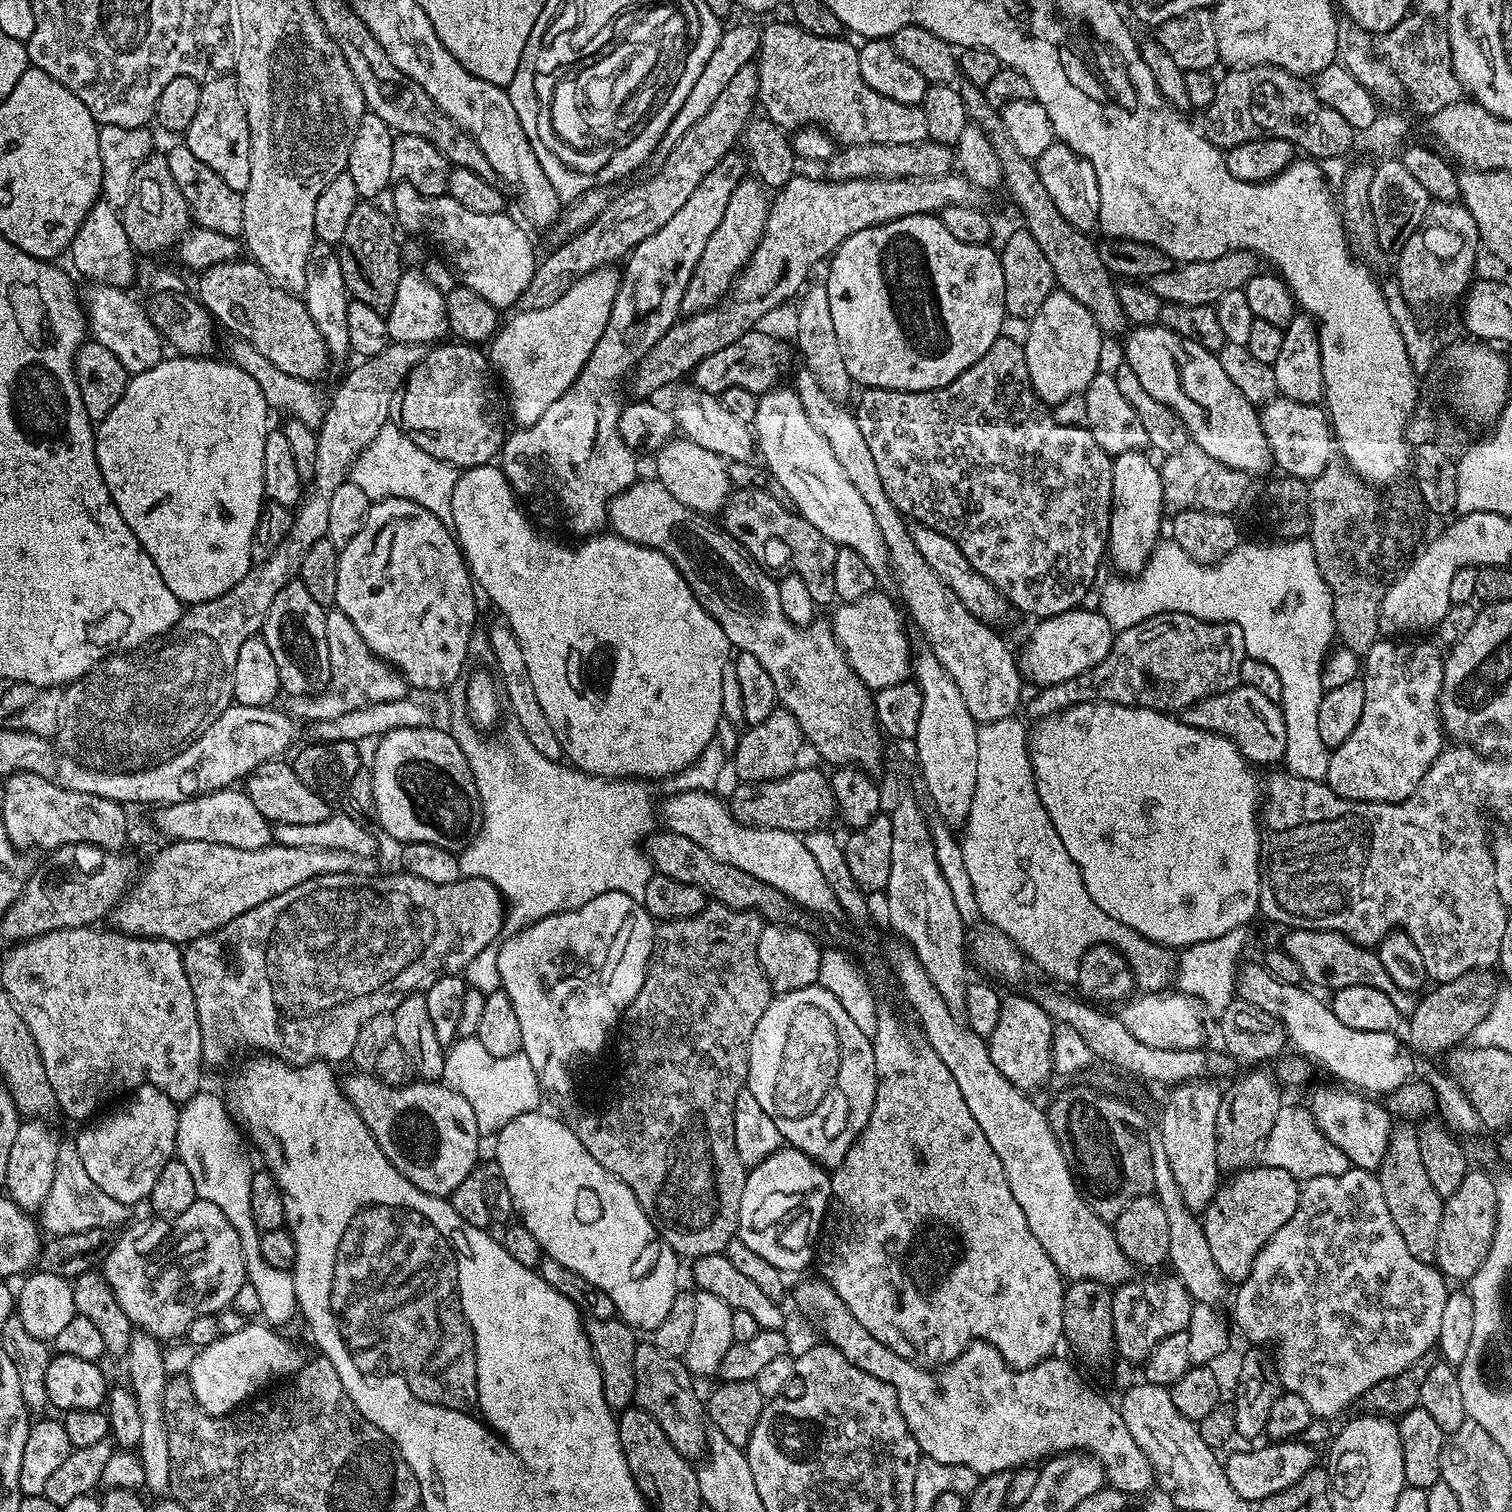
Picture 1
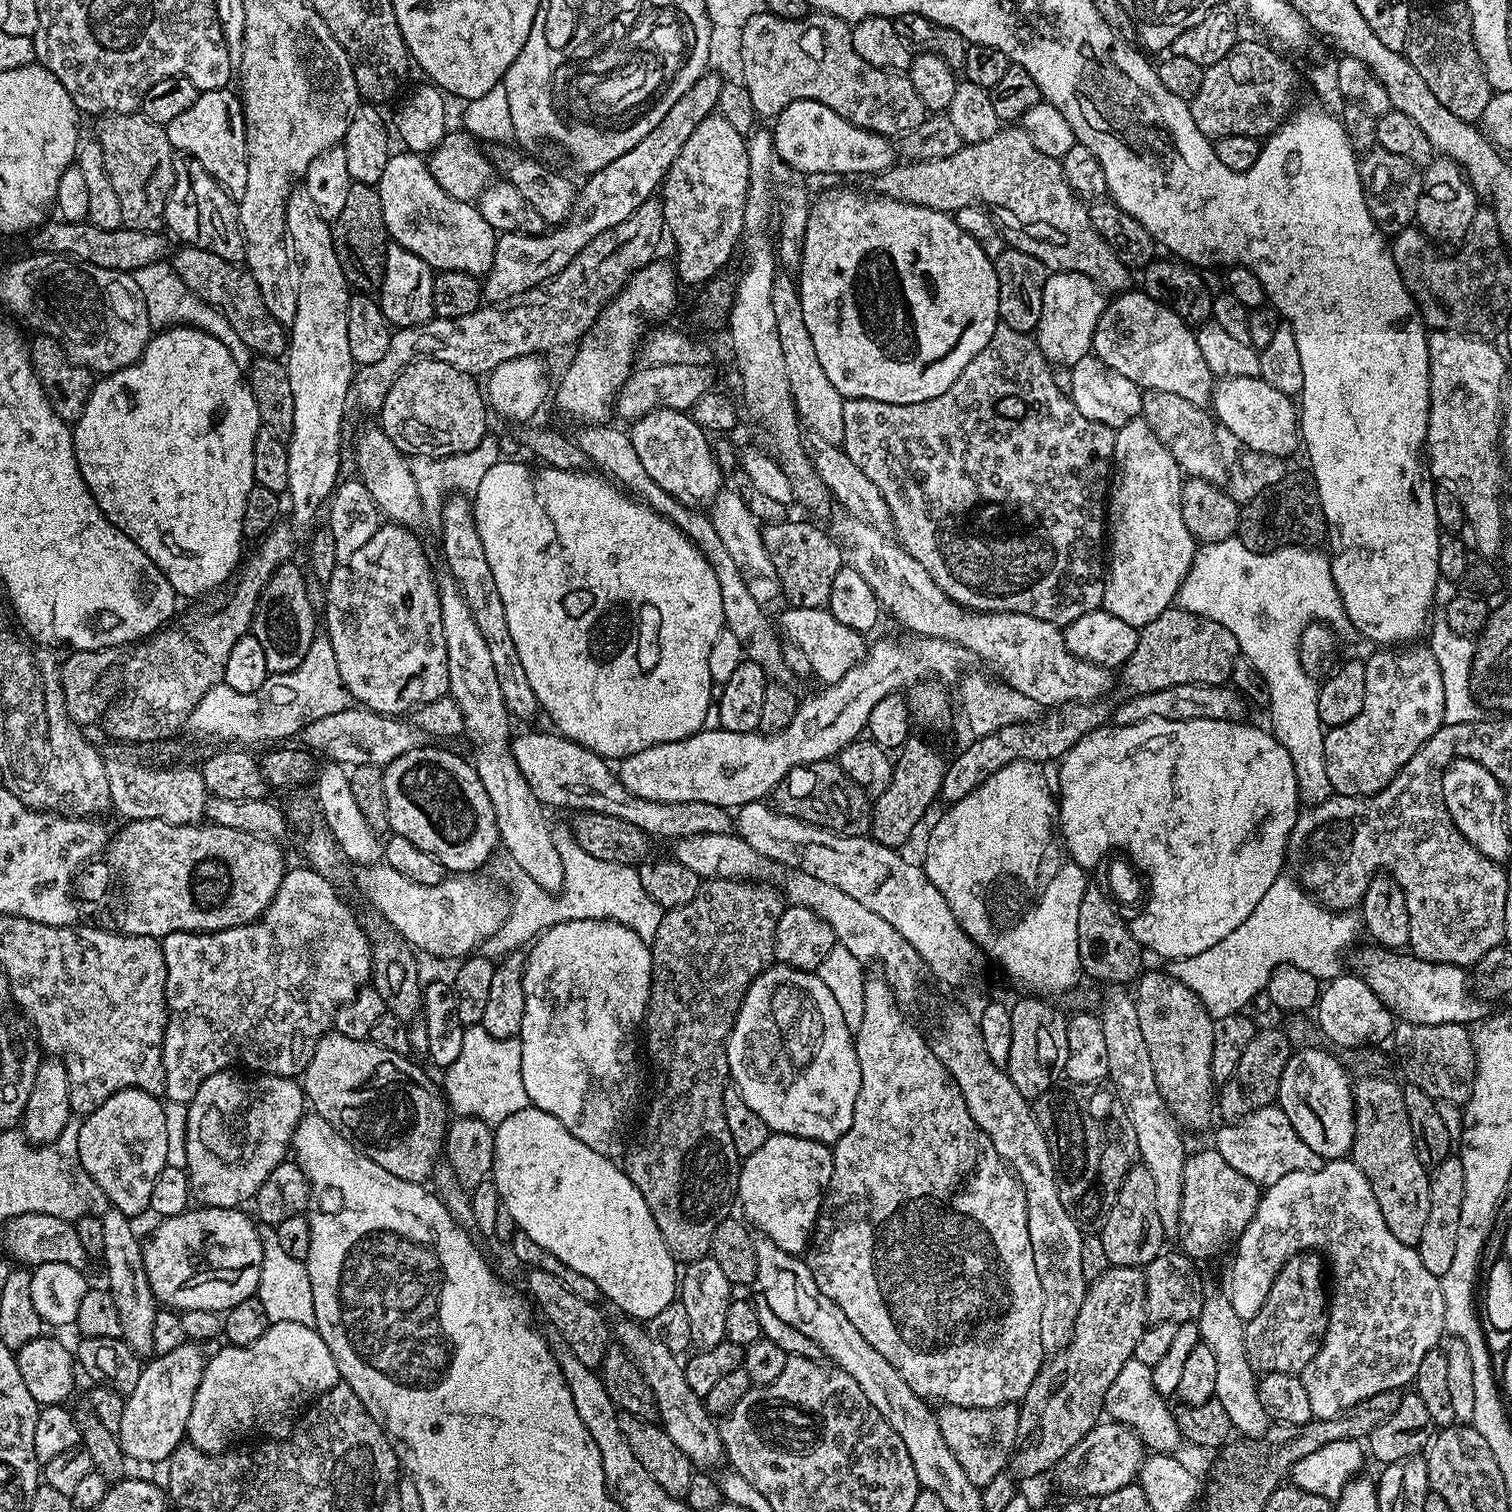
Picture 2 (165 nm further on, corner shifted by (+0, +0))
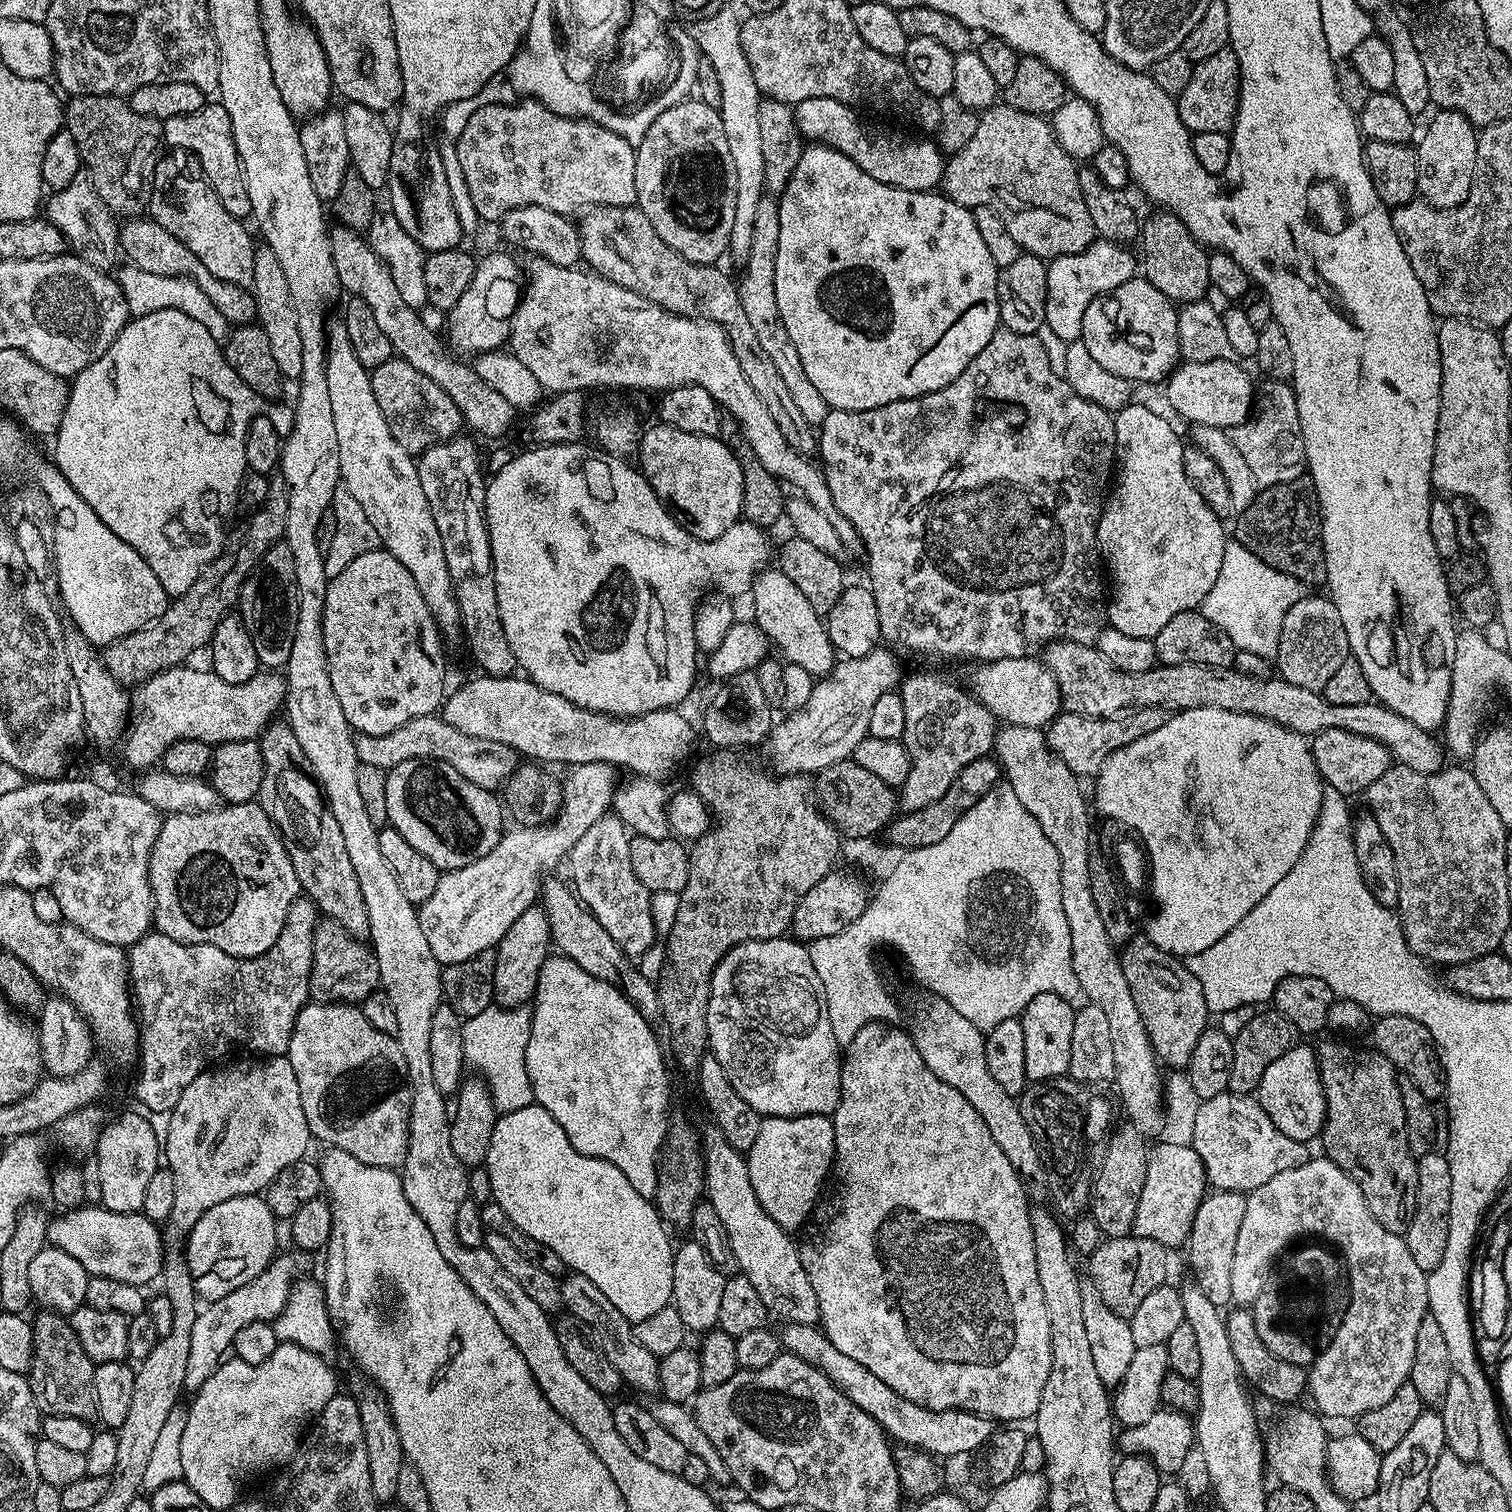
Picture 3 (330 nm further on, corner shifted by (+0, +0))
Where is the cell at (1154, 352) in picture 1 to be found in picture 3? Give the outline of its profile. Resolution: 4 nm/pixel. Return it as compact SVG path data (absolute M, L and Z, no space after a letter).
M1143 278L1127 280L1105 296L1094 298L1080 320L1080 339L1101 366L1129 382L1163 381L1181 359L1177 305Z

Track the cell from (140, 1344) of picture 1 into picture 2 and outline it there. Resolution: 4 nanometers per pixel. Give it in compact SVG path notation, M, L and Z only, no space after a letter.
M115 1210L105 1211L100 1216L100 1221L102 1222L102 1242L104 1243L102 1259L104 1259L104 1268L108 1271L106 1291L114 1298L114 1306L118 1306L118 1314L122 1321L122 1339L136 1351L137 1356L151 1357L154 1346L154 1318L158 1311L158 1301L155 1294L152 1293L150 1278L144 1269L144 1250L141 1237L136 1237L136 1232L132 1229L133 1221Z

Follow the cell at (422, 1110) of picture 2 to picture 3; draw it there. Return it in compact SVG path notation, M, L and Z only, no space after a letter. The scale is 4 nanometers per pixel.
M309 1002L304 1005L298 1018L294 1022L294 1030L290 1038L287 1053L290 1066L294 1066L294 1078L298 1078L298 1090L302 1094L302 1110L306 1110L306 1122L313 1137L317 1141L325 1140L325 1145L341 1148L346 1154L358 1158L366 1166L375 1168L403 1169L408 1157L408 1131L410 1130L410 1102L412 1101L412 1087L408 1084L406 1058L402 1058L402 1046L398 1046L396 1037L382 1034L382 1030L374 1030L370 1022L366 1022L363 1011L354 1004L326 1004L323 1002Z

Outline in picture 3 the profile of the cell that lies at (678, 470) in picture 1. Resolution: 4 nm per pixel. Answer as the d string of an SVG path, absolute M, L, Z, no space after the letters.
M779 568L765 569L757 575L751 587L750 599L754 610L754 622L768 636L769 641L778 649L785 663L802 666L815 678L823 678L832 672L838 656L829 636L825 623L821 620L802 590Z

